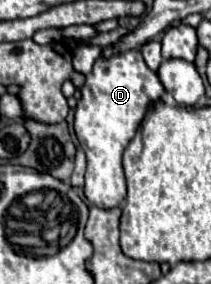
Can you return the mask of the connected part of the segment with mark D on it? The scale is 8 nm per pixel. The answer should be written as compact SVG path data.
M130 50L111 58L99 56L87 82L81 90L81 100L75 108L75 134L87 154L85 198L97 208L115 208L125 202L127 186L121 166L121 154L135 136L149 104L159 102L165 94L157 74L147 68L140 50Z

